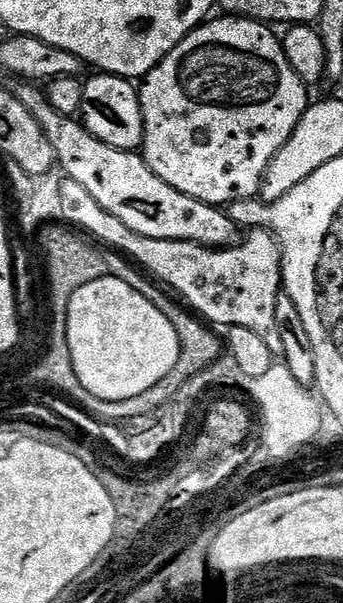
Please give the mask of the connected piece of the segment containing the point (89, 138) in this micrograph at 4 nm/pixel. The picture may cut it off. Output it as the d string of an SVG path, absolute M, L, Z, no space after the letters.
M38 85L20 86L23 87L17 90L18 100L34 116L50 140L58 169L63 169L70 181L81 184L81 188L85 188L85 192L89 192L89 196L93 196L105 212L117 216L121 224L143 238L160 238L170 242L196 242L202 246L226 248L236 241L235 222L227 215L226 209L177 192L177 188L165 184L161 176L154 174L138 153L101 144L97 136L83 127L82 121L54 110Z

